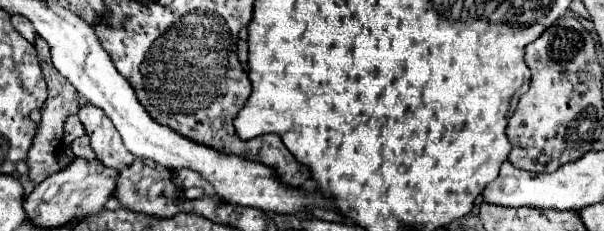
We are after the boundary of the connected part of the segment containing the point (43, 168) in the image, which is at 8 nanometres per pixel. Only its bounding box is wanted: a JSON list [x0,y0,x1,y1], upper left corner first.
[27,38,79,184]

